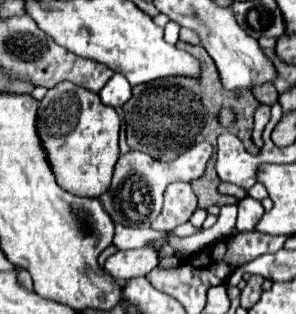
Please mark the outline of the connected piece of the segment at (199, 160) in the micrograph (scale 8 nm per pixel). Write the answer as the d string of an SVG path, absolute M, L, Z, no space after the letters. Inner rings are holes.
M210 143L194 145L192 149L182 153L172 163L162 163L162 161L156 161L154 157L148 157L142 151L130 149L128 153L120 155L120 159L116 163L116 169L114 169L112 185L100 197L100 201L102 201L106 213L110 215L110 219L114 223L128 225L128 227L150 227L152 221L162 211L164 189L172 181L192 181L192 179L198 179L204 173L210 155L212 155L212 145Z

